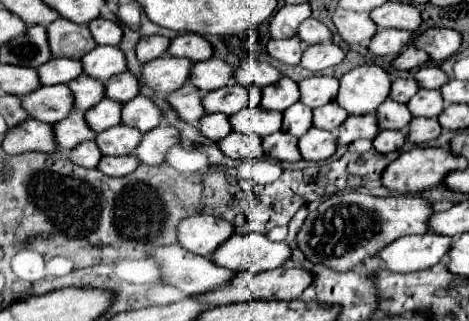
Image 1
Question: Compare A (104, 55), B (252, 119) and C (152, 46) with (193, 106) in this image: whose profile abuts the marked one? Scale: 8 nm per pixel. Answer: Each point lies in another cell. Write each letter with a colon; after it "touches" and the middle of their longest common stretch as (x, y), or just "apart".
A: apart
B: apart
C: apart

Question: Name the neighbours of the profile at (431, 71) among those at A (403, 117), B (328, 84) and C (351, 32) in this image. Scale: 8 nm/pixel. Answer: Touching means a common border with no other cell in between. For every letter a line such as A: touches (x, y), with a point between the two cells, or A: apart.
A: apart
B: apart
C: apart

